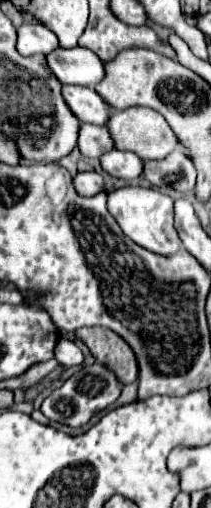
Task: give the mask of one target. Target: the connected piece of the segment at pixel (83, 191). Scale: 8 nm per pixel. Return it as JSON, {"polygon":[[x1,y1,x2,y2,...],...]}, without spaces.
{"polygon":[[79,171,75,177,73,177,73,185,77,189,79,195,97,195,97,191,105,191,105,185,103,185,103,177,95,171]]}

